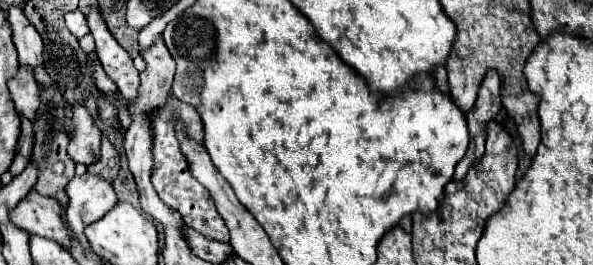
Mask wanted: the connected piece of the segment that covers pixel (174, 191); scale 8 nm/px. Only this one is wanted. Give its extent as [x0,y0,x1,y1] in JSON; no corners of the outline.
[149,97,229,243]

